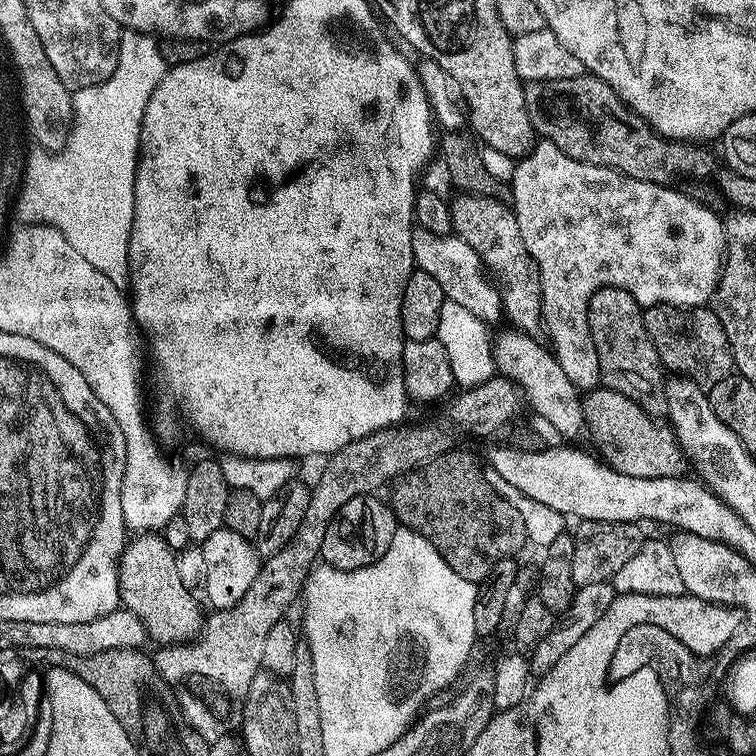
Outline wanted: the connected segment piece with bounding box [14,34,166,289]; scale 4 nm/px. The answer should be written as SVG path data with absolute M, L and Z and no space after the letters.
M132 34L121 35L120 45L117 50L117 68L110 78L106 78L100 85L86 86L85 89L78 89L72 92L74 123L72 125L72 133L68 136L68 143L55 153L56 158L54 160L51 160L48 157L51 155L48 154L40 154L44 156L29 155L27 157L22 187L14 200L14 212L21 216L21 221L24 224L48 224L51 228L58 229L66 238L66 242L70 242L70 246L74 246L74 250L78 250L78 254L82 254L82 258L86 258L86 262L90 262L90 266L94 266L94 270L99 270L101 274L106 274L106 278L110 278L110 282L114 282L114 286L122 289L127 289L130 284L128 255L130 254L130 234L134 226L134 178L136 177L136 164L140 161L142 118L146 114L146 102L150 102L150 94L154 94L154 86L158 86L158 82L163 78L166 71L166 65L159 50L155 47L148 48L146 41L136 41L134 37L136 36Z

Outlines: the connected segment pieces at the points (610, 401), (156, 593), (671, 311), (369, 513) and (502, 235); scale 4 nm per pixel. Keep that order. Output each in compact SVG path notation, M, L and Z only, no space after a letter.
M597 386L583 397L583 401L587 433L591 433L600 446L608 468L630 478L674 478L689 471L689 457L675 431L667 423L657 422L648 416L646 410L630 402L626 394Z
M144 534L132 538L124 545L120 556L120 602L146 626L149 637L157 645L183 644L200 631L202 611L194 597L188 593L180 572L176 569L173 549L168 547L163 535Z
M649 304L643 309L648 337L658 350L660 363L669 373L692 380L701 388L713 388L722 378L733 375L732 351L722 322L711 307L679 308L673 304Z
M375 495L355 496L334 514L330 526L326 526L326 534L322 538L318 556L323 563L329 564L343 572L364 568L373 564L378 557L386 554L390 546L390 538L394 538L398 521L391 507L380 500L375 500Z
M467 194L457 195L457 200L451 201L452 210L452 230L455 235L460 236L478 254L480 263L494 277L494 283L500 290L500 301L504 303L503 313L513 320L515 327L521 332L529 334L535 333L541 327L542 317L540 314L540 279L536 263L530 258L526 246L520 237L516 213L511 207L505 206L499 200L493 200L491 197L470 196Z

